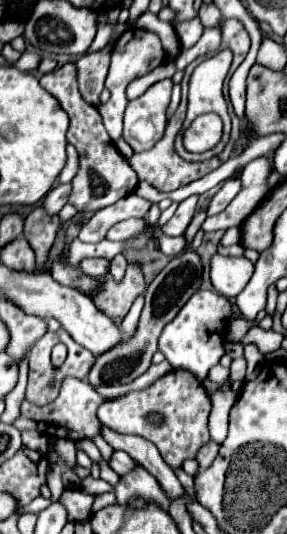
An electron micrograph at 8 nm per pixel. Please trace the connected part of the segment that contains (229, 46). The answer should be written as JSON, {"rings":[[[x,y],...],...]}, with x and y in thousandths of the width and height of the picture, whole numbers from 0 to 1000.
{"rings":[[[787,37],[767,49],[774,49],[774,94],[808,94],[815,101],[815,116],[801,127],[801,139],[808,139],[857,109],[871,90],[871,71],[836,37]]]}

